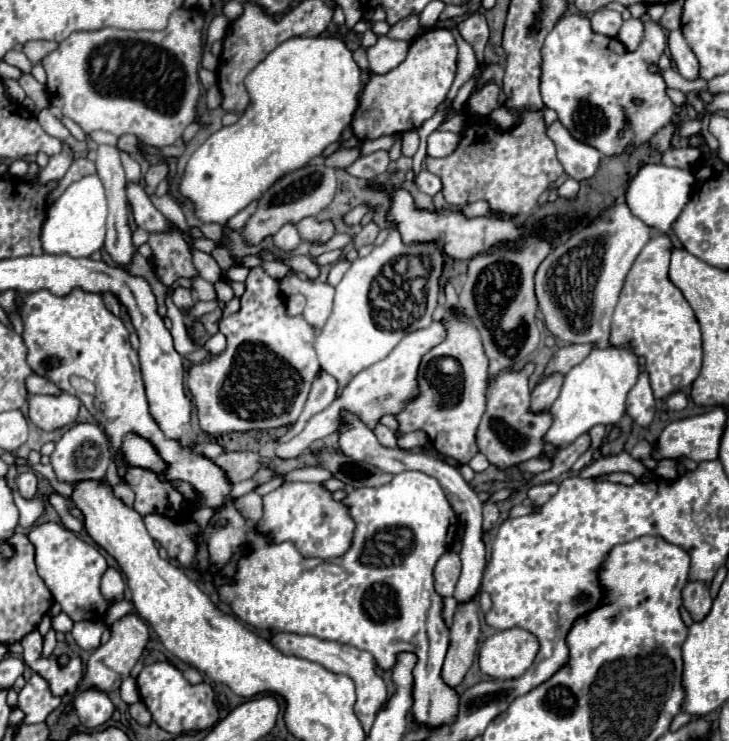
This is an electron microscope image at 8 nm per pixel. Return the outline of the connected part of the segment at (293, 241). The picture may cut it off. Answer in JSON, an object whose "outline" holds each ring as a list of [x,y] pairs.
{"outline":[[[285,224],[285,226],[273,236],[273,240],[275,240],[275,246],[281,248],[281,250],[295,250],[295,248],[299,246],[299,242],[301,242],[301,236],[299,236],[295,224]]]}

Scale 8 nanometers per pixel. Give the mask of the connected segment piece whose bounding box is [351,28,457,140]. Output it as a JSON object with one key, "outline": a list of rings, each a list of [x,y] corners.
{"outline":[[[431,28],[411,40],[407,58],[385,74],[369,72],[369,82],[363,88],[359,106],[351,120],[351,132],[359,140],[373,140],[385,134],[401,134],[419,128],[431,118],[437,106],[445,100],[457,64],[455,36],[447,28]]]}

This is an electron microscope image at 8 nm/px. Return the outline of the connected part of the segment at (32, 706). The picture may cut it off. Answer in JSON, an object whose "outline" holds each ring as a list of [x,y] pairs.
{"outline":[[[33,674],[19,692],[17,706],[27,716],[25,724],[37,724],[37,722],[45,722],[47,716],[61,706],[61,700],[51,696],[47,682],[39,674]]]}

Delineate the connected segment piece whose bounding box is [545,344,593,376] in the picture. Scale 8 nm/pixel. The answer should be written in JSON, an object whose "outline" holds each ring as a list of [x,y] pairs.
{"outline":[[[569,344],[555,352],[555,356],[549,360],[549,366],[545,370],[545,376],[551,372],[567,374],[573,366],[577,366],[589,352],[593,350],[593,344]]]}

